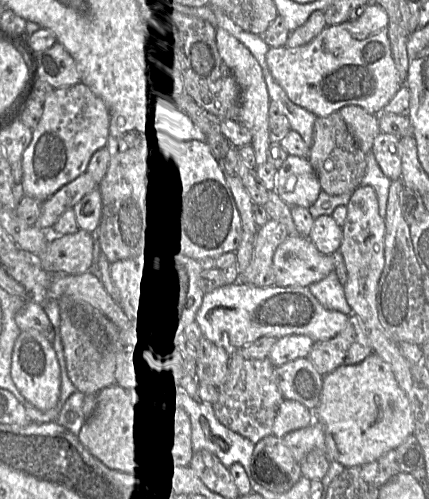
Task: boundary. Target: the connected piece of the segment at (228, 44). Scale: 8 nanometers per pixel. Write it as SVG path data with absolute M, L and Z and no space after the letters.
M216 27L215 39L220 56L234 74L241 90L237 121L250 131L252 135L251 145L254 149L256 164L257 166L261 165L267 161L267 149L271 139L268 117L270 98L262 69L248 48L226 29Z

